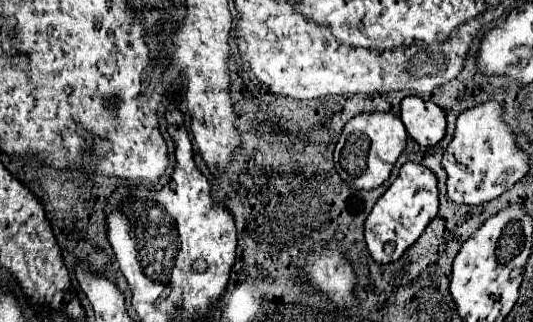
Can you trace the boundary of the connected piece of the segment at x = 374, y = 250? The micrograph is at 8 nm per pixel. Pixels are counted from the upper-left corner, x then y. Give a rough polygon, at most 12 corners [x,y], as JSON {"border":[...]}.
{"border":[[404,164],[366,218],[376,264],[398,260],[438,212],[436,176]]}

